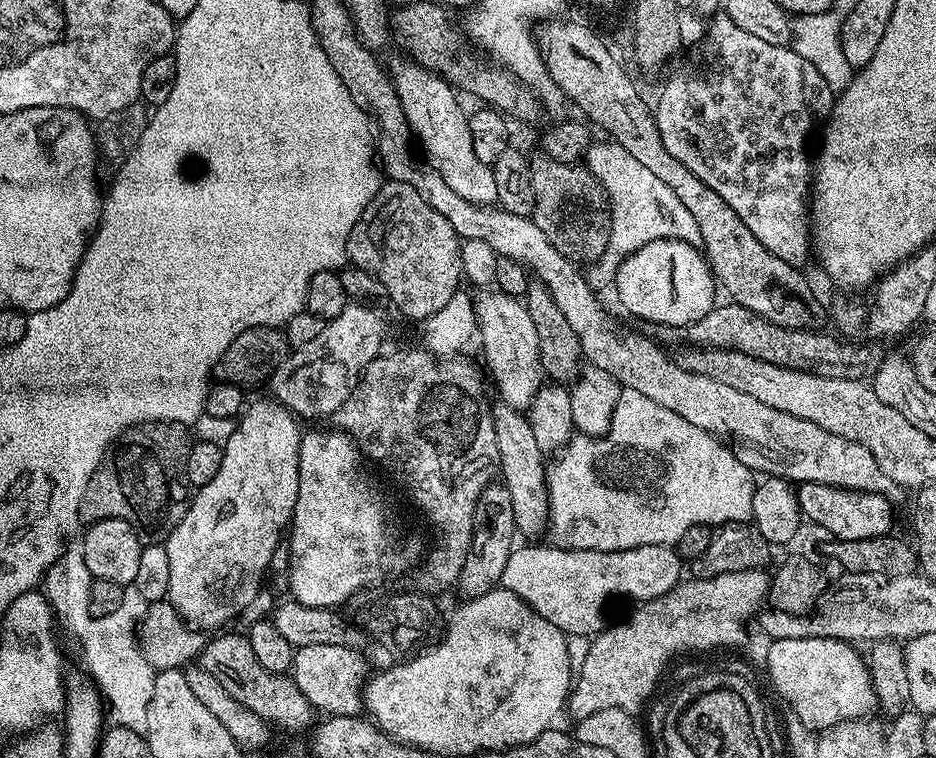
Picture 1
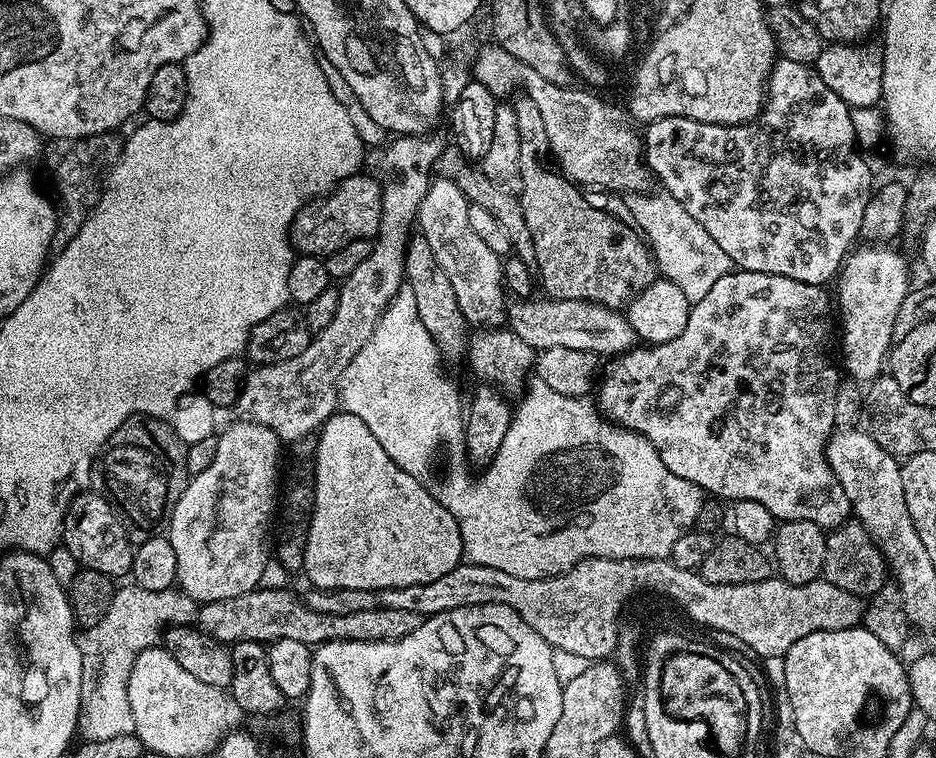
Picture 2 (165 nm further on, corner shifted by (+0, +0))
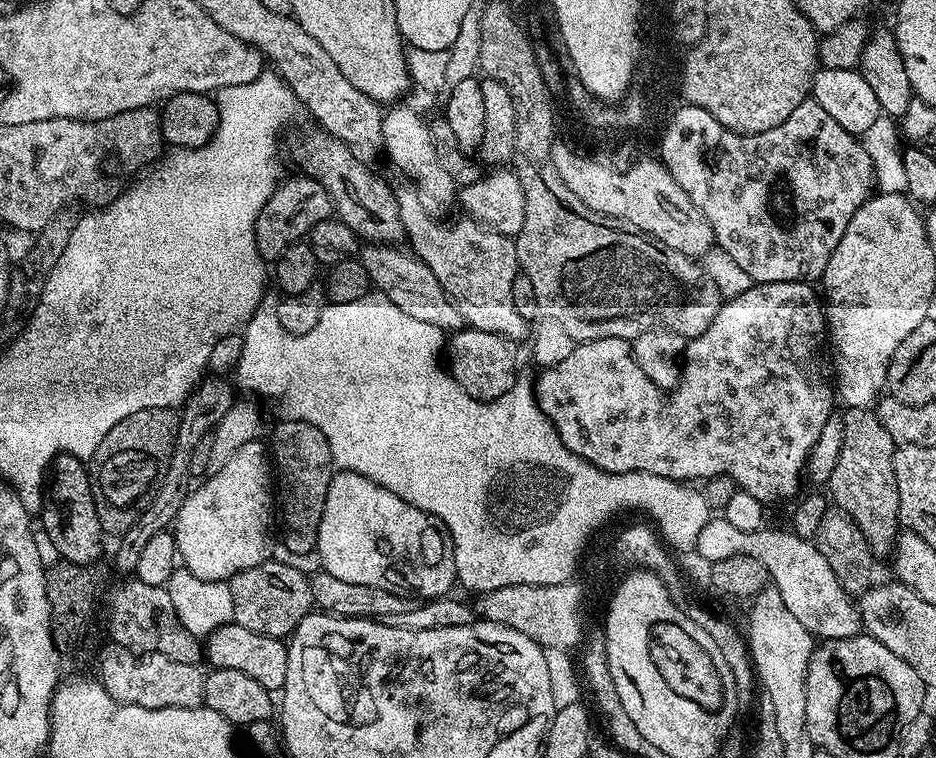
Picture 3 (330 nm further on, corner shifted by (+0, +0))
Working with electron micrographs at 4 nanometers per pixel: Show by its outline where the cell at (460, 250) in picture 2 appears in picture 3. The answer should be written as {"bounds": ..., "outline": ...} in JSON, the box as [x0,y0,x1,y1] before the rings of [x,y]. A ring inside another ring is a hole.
{"bounds":[382,106,458,204],"outline":[[[400,106],[389,107],[387,111],[383,113],[384,121],[382,122],[382,148],[385,148],[385,150],[388,151],[389,158],[392,159],[393,162],[396,163],[397,166],[400,167],[401,170],[404,171],[406,175],[413,176],[413,178],[416,179],[416,181],[414,181],[415,187],[418,189],[421,197],[423,197],[425,201],[431,202],[431,200],[437,200],[437,202],[440,204],[446,203],[447,200],[451,198],[451,196],[453,199],[453,197],[457,195],[458,187],[457,184],[455,184],[454,181],[451,180],[450,175],[446,174],[445,170],[443,170],[442,168],[442,164],[438,158],[438,151],[435,150],[435,144],[431,138],[429,121],[427,119],[423,120],[423,118],[420,117],[419,114],[416,113],[415,110],[412,108],[396,108],[396,107],[400,107]]]}

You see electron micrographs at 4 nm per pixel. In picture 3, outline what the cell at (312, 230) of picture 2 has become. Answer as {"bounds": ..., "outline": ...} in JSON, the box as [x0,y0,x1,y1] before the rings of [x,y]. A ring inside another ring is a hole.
{"bounds":[256,174,330,262],"outline":[[[307,174],[295,175],[289,180],[288,177],[281,179],[262,208],[262,214],[258,214],[256,248],[266,262],[274,262],[288,245],[301,243],[318,222],[329,219],[330,201],[324,187]]]}

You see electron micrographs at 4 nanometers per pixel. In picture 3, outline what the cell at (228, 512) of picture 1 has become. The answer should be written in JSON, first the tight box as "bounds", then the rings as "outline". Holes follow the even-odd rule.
{"bounds":[174,440,274,582],"outline":[[[251,440],[242,445],[238,450],[234,450],[234,454],[230,458],[230,462],[226,462],[226,466],[222,466],[222,470],[211,473],[207,477],[209,479],[201,488],[193,487],[189,491],[188,497],[184,499],[184,505],[178,510],[176,522],[174,525],[174,535],[176,537],[176,555],[179,563],[188,571],[194,573],[199,580],[223,580],[225,582],[231,580],[234,574],[238,574],[242,570],[250,570],[250,566],[258,566],[263,560],[269,559],[268,543],[274,540],[274,468],[270,463],[270,452],[267,447],[263,448],[260,440]]]}

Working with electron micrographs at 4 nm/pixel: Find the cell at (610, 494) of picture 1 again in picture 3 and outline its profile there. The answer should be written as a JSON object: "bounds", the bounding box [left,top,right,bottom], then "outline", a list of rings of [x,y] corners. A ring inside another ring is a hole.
{"bounds":[234,294,710,594],"outline":[[[265,294],[260,300],[258,310],[248,319],[242,329],[244,341],[242,342],[242,358],[238,362],[234,373],[237,385],[241,384],[253,397],[265,396],[268,400],[277,400],[281,404],[281,417],[304,419],[307,424],[318,426],[322,434],[326,434],[326,442],[330,446],[330,454],[333,456],[337,469],[351,470],[370,478],[378,486],[398,494],[410,506],[433,516],[442,525],[447,539],[450,541],[454,566],[456,567],[456,579],[459,587],[469,588],[472,594],[498,590],[502,586],[511,584],[563,584],[569,579],[572,571],[578,568],[582,557],[585,555],[584,543],[591,538],[592,532],[596,532],[611,516],[619,514],[623,508],[633,508],[636,512],[645,512],[647,519],[658,529],[659,535],[666,541],[669,549],[677,552],[691,553],[698,542],[698,534],[706,526],[710,519],[710,509],[703,491],[699,487],[689,486],[687,483],[662,478],[658,474],[649,472],[604,472],[601,468],[595,468],[588,460],[584,460],[578,454],[574,454],[560,440],[556,428],[548,421],[548,415],[541,410],[536,402],[536,390],[533,377],[521,374],[516,377],[514,386],[502,394],[497,400],[475,400],[458,386],[458,382],[442,363],[442,353],[446,348],[445,333],[438,326],[430,326],[430,322],[422,322],[418,318],[410,318],[410,314],[398,310],[382,294],[369,294],[363,296],[358,302],[346,302],[345,304],[329,303],[324,313],[320,315],[318,326],[306,334],[297,336],[288,332],[282,322],[278,322],[276,313],[277,297]]]}

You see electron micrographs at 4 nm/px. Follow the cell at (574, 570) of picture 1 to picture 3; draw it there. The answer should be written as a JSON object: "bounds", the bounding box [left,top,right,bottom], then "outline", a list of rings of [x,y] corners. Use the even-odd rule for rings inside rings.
{"bounds":[694,516,861,641],"outline":[[[714,516],[698,534],[694,550],[708,564],[736,557],[738,554],[757,559],[762,566],[766,566],[769,579],[782,595],[782,602],[787,610],[813,637],[823,641],[841,640],[861,633],[861,621],[851,597],[842,590],[834,570],[831,570],[830,564],[822,557],[820,549],[813,541],[804,540],[790,530],[784,532],[769,526],[760,527],[752,532],[738,530],[727,522],[724,516]]]}

